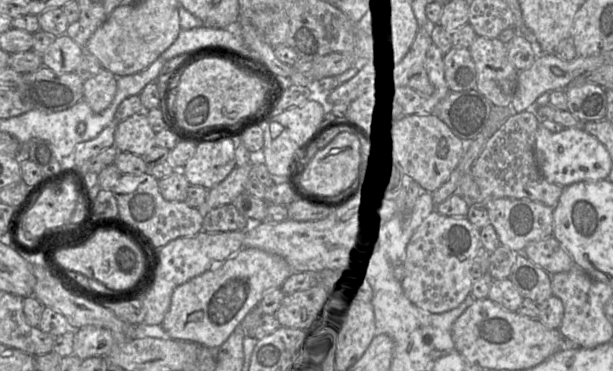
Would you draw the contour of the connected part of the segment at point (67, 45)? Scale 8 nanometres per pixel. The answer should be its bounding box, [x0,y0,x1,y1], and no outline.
[42,34,85,73]

